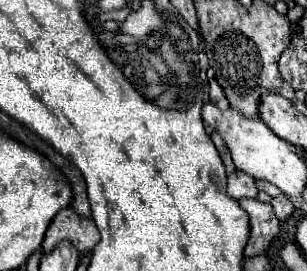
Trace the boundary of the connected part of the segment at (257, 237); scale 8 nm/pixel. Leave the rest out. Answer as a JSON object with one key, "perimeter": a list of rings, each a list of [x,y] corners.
{"perimeter":[[[240,199],[238,203],[250,217],[250,237],[244,247],[244,255],[262,255],[268,249],[270,241],[278,235],[280,221],[276,219],[270,203],[260,203],[256,199]]]}

